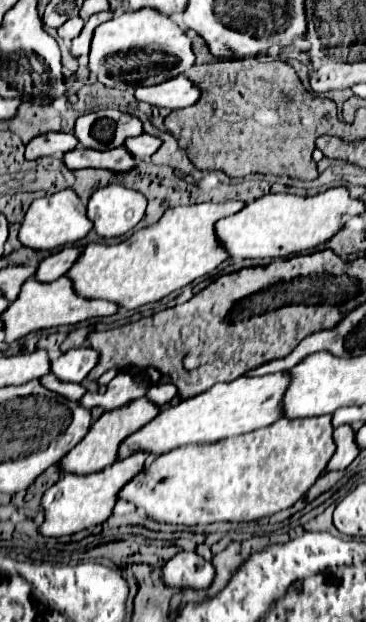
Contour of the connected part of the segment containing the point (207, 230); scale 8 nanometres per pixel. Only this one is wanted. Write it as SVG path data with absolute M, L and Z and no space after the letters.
M231 200L221 204L209 202L169 208L155 226L137 230L119 244L87 244L83 256L79 256L71 266L71 272L67 272L67 278L77 296L103 298L127 310L161 300L163 296L191 284L195 278L213 272L229 258L215 238L213 224L241 208L243 202Z

